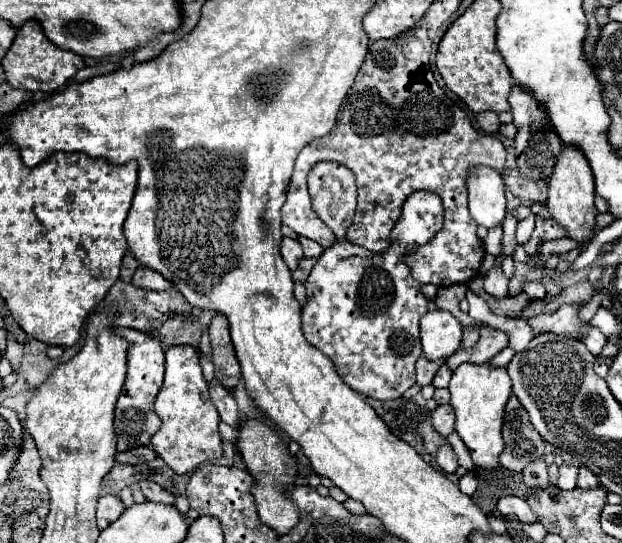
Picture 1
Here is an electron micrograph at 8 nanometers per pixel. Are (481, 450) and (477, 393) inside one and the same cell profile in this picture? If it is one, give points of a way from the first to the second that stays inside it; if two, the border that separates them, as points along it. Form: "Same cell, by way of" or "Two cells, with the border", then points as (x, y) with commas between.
Same cell, by way of (478, 422)

